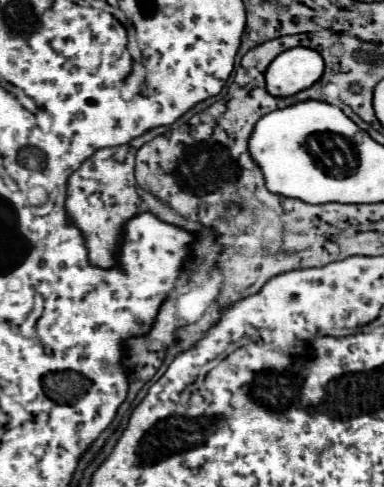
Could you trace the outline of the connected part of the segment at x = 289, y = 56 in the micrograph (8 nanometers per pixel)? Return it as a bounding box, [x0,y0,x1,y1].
[265,47,323,97]

